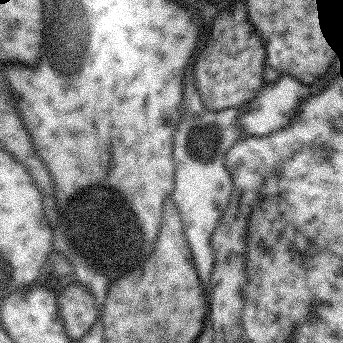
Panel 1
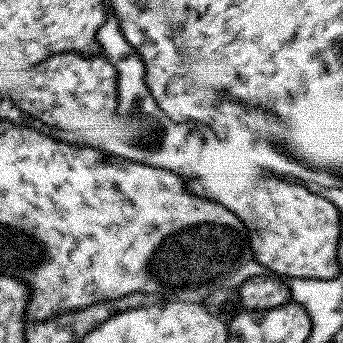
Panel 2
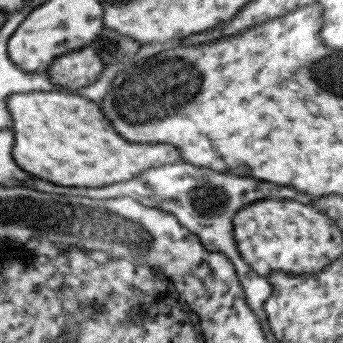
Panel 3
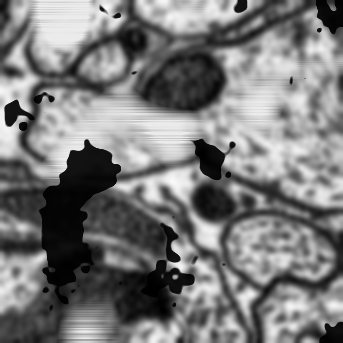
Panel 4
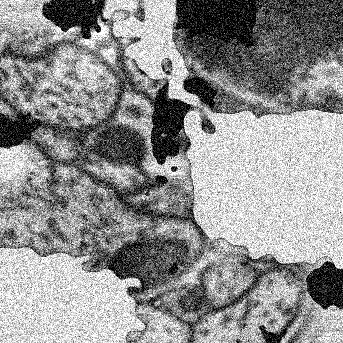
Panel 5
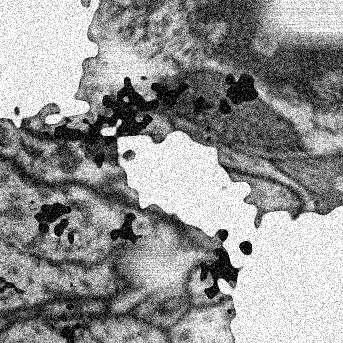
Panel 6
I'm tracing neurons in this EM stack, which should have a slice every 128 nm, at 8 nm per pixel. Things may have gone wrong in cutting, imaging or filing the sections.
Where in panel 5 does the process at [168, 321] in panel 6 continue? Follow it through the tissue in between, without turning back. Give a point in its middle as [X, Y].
[188, 305]

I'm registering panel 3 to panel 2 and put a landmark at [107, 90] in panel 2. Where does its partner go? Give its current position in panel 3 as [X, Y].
[242, 241]

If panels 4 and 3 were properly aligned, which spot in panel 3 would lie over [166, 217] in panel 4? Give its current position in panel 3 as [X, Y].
[174, 221]

